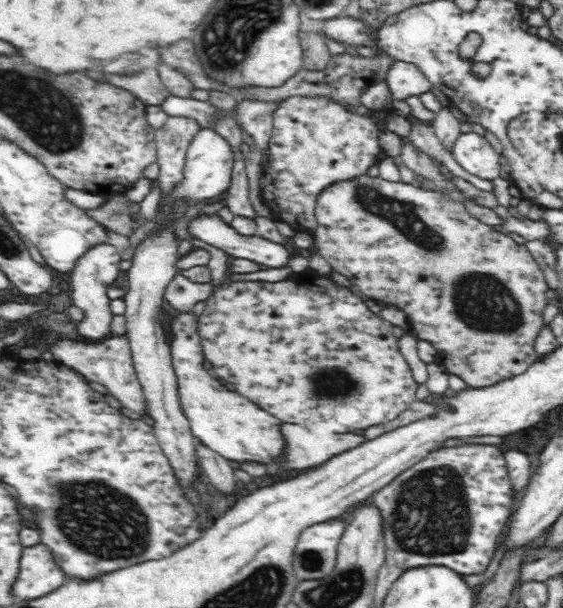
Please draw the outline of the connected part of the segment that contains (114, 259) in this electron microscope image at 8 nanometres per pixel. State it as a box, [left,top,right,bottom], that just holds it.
[70,244,120,338]

